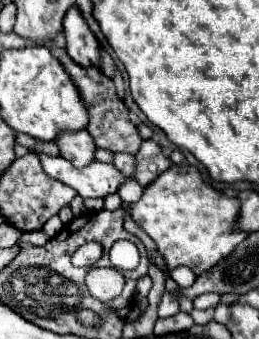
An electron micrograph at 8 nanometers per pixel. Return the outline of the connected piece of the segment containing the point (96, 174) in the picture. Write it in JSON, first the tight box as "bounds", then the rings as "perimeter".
{"bounds":[38,153,126,197],"perimeter":[[[38,153],[38,157],[40,165],[50,177],[76,189],[80,197],[106,197],[108,193],[114,193],[118,185],[126,179],[112,163],[92,161],[90,165],[78,169],[60,155],[52,157]]]}

